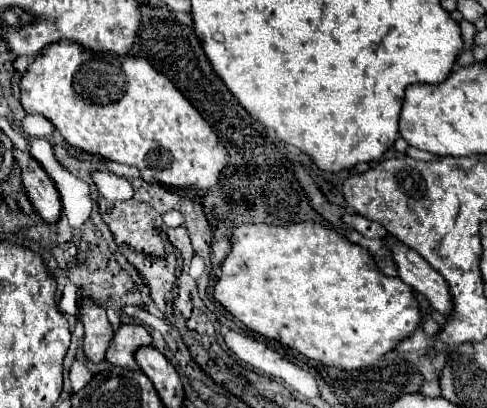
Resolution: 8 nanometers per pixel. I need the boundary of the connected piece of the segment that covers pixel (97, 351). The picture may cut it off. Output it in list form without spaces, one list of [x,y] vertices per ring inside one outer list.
[[[81,300],[81,308],[79,308],[77,318],[85,328],[83,352],[85,352],[87,360],[103,362],[107,346],[113,338],[113,330],[109,326],[105,310],[101,306],[93,304],[91,300]]]

